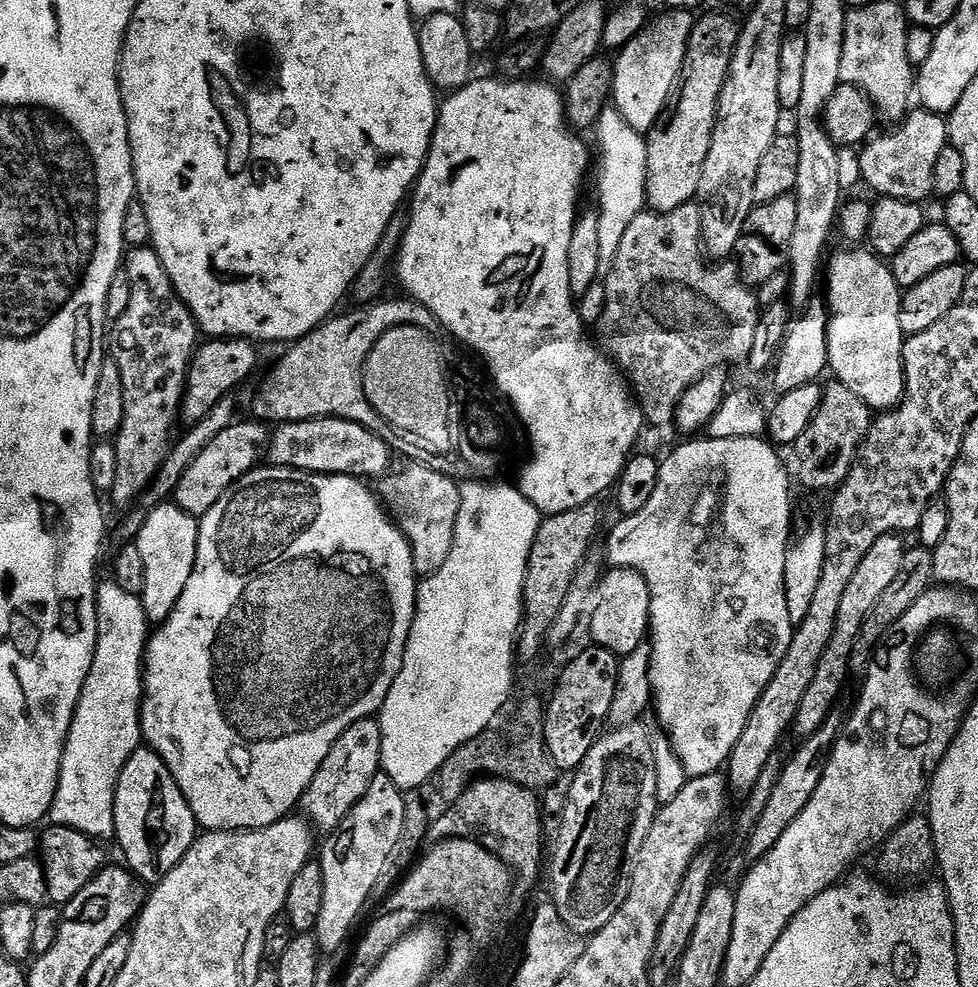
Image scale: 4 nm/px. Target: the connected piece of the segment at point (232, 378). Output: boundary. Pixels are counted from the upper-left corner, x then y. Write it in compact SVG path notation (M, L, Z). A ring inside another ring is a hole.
M212 338L204 343L197 347L188 368L188 386L184 389L182 405L182 420L188 426L202 422L202 418L206 418L224 396L233 395L235 388L256 368L257 345L251 340Z

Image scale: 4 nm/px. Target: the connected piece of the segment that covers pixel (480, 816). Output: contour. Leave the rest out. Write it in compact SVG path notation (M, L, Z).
M477 778L472 780L468 785L465 792L458 798L458 802L454 803L454 806L450 806L450 810L443 815L438 821L429 823L428 825L428 840L432 842L439 842L442 840L473 840L478 842L484 849L486 849L490 854L494 854L498 857L507 868L512 869L515 879L517 881L525 880L526 883L532 884L540 876L540 863L545 863L546 860L546 848L544 852L544 816L540 813L540 800L541 797L535 792L531 792L525 786L520 786L514 781L499 779L499 778Z

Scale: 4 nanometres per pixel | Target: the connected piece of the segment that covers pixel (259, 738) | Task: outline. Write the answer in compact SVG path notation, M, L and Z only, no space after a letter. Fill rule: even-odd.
M257 466L248 472L238 482L234 482L210 506L210 510L200 521L200 533L198 534L198 554L194 562L194 574L190 574L190 582L186 582L186 590L182 590L182 598L174 606L174 610L168 615L167 620L159 625L160 628L151 633L146 645L146 655L144 657L144 702L140 706L140 731L147 747L164 759L174 782L178 782L178 790L186 798L190 810L196 815L196 823L201 829L209 832L246 832L254 828L269 828L272 824L285 819L289 815L291 808L295 809L304 796L304 791L310 786L314 774L318 774L318 766L330 754L330 746L338 742L338 738L354 722L375 717L379 713L381 706L386 702L386 694L390 694L390 686L394 686L394 678L402 670L404 661L404 651L410 638L412 623L416 617L416 590L418 587L418 573L414 566L412 551L408 545L408 540L399 528L392 523L383 503L378 499L377 493L367 488L367 483L361 482L354 476L321 476L315 472L299 472L293 468L273 468L271 466Z

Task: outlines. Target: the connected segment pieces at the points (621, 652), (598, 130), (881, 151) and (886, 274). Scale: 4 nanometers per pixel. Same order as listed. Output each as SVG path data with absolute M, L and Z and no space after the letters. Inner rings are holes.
M609 567L600 577L598 595L591 609L591 643L595 647L610 650L621 658L634 654L634 650L638 650L638 646L645 643L649 635L651 605L650 586L646 586L646 578L642 578L638 570Z
M612 106L604 109L595 124L594 134L600 139L600 267L607 270L612 267L614 254L618 254L618 242L622 242L622 234L626 234L626 226L630 226L630 222L634 222L634 218L638 218L638 214L646 208L644 191L648 142L641 133L632 129L622 114Z
M909 111L902 123L893 127L896 128L893 132L880 137L877 135L863 145L860 152L860 178L876 191L877 197L924 202L927 196L933 195L934 166L938 163L938 154L949 147L948 122L939 112L919 111Z
M860 246L849 248L852 248L849 252L838 253L832 261L829 259L826 264L826 276L828 272L828 296L826 295L826 303L828 305L828 367L831 375L836 375L833 377L839 383L850 386L850 390L854 390L854 394L858 394L858 398L862 398L862 402L866 402L868 408L873 410L895 410L899 408L900 402L904 398L904 341L906 337L902 330L902 322L898 322L902 289L894 282L894 274L891 267L875 252L871 250L863 252Z

